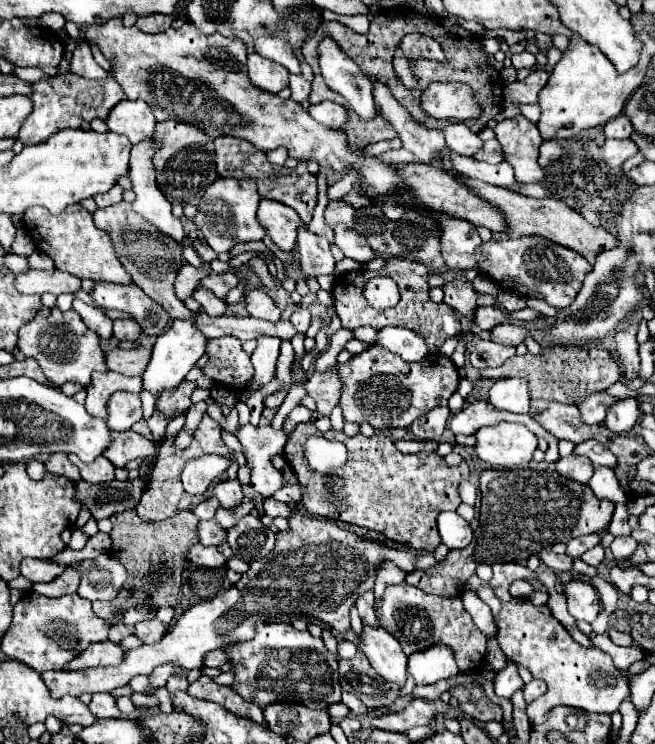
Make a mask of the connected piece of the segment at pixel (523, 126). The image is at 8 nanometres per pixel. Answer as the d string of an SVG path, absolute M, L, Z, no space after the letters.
M524 115L516 119L504 119L494 129L496 139L502 145L504 161L514 169L518 183L542 183L544 171L538 165L538 147L542 143L540 131Z

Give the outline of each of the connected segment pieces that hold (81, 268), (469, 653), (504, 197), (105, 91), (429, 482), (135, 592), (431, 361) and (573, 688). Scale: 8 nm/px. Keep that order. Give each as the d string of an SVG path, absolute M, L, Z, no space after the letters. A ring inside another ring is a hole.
M68 205L64 213L52 215L44 207L30 207L24 211L24 227L34 239L34 245L50 255L56 263L56 269L68 271L80 279L94 279L106 283L132 283L130 275L120 265L108 233L100 231L92 223L92 215L80 205Z
M400 583L386 587L384 595L376 599L376 617L378 623L392 633L406 655L414 651L428 649L434 643L444 643L452 647L456 663L462 673L474 671L482 667L486 655L486 637L482 631L472 623L470 613L464 609L460 597L436 597L420 591L418 587Z
M460 177L460 181L464 181L476 195L480 195L482 199L494 203L504 217L508 219L508 235L506 237L520 237L520 235L540 235L552 243L560 243L562 247L568 247L584 257L588 255L598 255L600 251L612 249L616 247L616 237L610 235L604 227L596 227L590 225L578 211L570 209L566 203L546 197L546 199L532 199L532 197L524 197L520 193L514 193L510 189L504 187L494 187L494 185L486 185L482 181L476 179L466 179Z
M64 73L64 75L52 77L52 81L34 83L32 89L34 89L34 93L30 95L30 101L34 103L34 111L32 111L32 115L26 117L26 121L18 133L18 139L24 145L42 143L64 127L82 127L82 123L88 123L96 117L104 121L108 117L108 111L118 101L124 99L124 91L116 83L114 77L92 81L92 79L78 77L74 73Z
M310 421L298 425L288 435L284 457L296 477L300 477L304 491L302 505L310 515L366 527L386 535L394 543L408 545L418 551L434 551L442 543L436 529L436 517L442 511L456 511L456 507L462 503L458 485L470 477L470 469L464 461L456 467L450 467L438 453L406 455L396 449L390 437L384 435L364 437L358 433L350 437L334 429L322 435ZM312 435L328 437L346 445L348 463L340 469L340 475L346 479L346 485L342 489L334 491L326 487L322 483L324 477L320 477L320 473L308 465L304 457L304 443Z
M136 511L112 515L112 555L128 569L128 579L112 601L94 601L94 613L108 619L116 611L130 607L176 607L182 583L182 569L186 565L186 551L198 543L196 527L200 519L190 511L180 511L174 517L158 523L140 521Z
M370 345L352 361L338 365L338 371L344 383L340 397L344 419L352 423L368 421L374 429L410 427L412 421L416 421L430 409L448 405L448 399L458 389L460 381L458 369L448 357L432 353L418 363L408 363L380 345Z
M512 599L504 603L496 615L496 627L496 639L504 655L524 665L534 679L542 679L548 685L546 695L528 705L532 725L546 723L548 711L556 705L570 705L590 713L614 713L630 693L630 685L612 663L612 657L600 649L576 643L546 605L536 607L528 599Z

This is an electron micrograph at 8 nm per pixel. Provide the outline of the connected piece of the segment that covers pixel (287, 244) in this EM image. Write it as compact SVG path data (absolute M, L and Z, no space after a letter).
M262 199L258 207L258 219L266 227L268 237L282 249L292 251L296 245L296 231L302 225L298 213L284 203Z

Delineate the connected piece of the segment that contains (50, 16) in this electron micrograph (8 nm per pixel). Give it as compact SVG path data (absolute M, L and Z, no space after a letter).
M44 13L44 15L40 17L40 23L42 23L42 27L46 27L46 29L60 31L66 21L64 21L64 17L62 17L60 13Z

